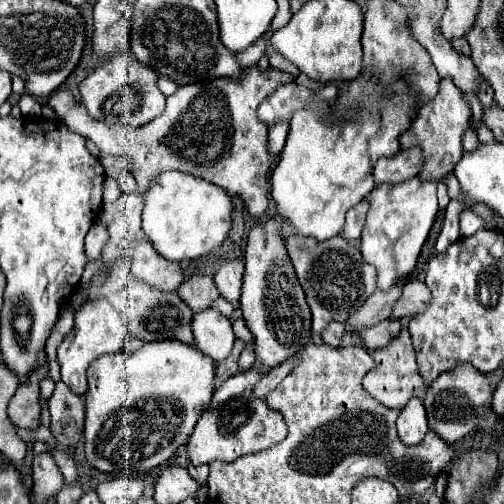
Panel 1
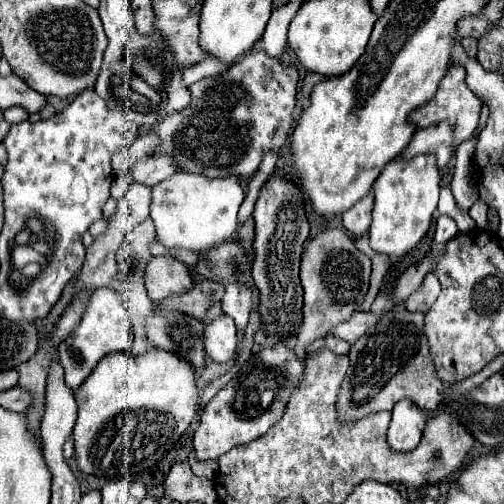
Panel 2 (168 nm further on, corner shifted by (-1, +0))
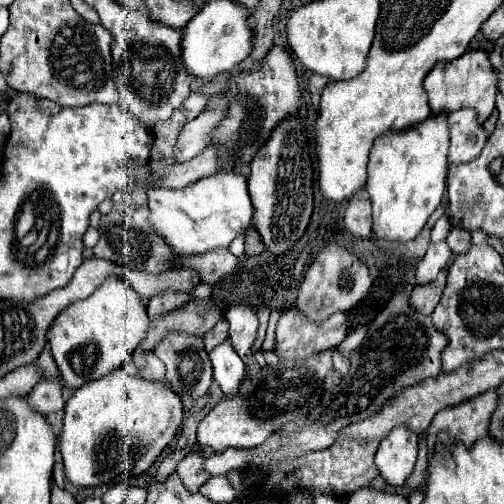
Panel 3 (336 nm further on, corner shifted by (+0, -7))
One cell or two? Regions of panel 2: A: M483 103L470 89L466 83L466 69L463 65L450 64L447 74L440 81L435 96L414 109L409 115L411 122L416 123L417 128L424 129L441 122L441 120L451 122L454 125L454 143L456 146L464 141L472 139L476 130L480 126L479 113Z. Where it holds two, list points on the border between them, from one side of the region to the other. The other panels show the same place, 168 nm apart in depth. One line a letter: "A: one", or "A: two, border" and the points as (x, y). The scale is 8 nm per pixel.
A: one

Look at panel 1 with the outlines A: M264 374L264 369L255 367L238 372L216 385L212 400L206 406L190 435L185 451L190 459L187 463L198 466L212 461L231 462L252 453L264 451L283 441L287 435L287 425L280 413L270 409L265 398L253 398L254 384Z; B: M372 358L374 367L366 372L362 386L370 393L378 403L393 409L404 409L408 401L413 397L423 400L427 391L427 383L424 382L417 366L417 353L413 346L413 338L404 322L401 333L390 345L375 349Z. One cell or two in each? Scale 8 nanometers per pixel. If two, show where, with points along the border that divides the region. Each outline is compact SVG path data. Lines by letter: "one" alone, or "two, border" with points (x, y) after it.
A: one
B: one

